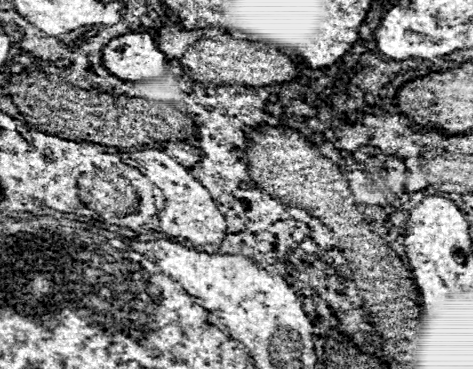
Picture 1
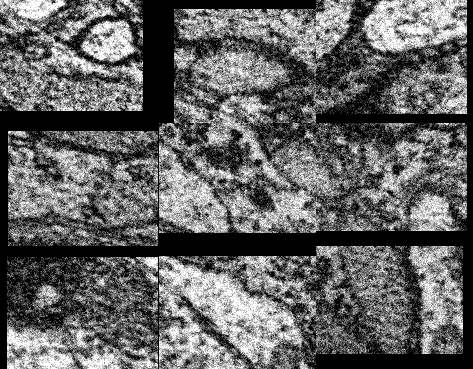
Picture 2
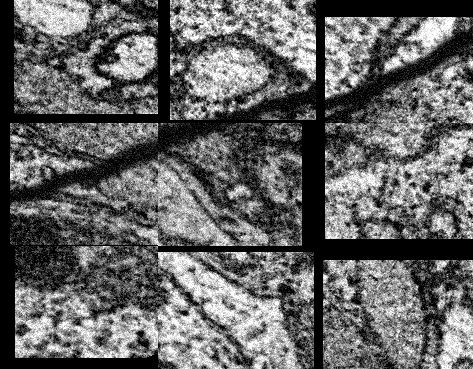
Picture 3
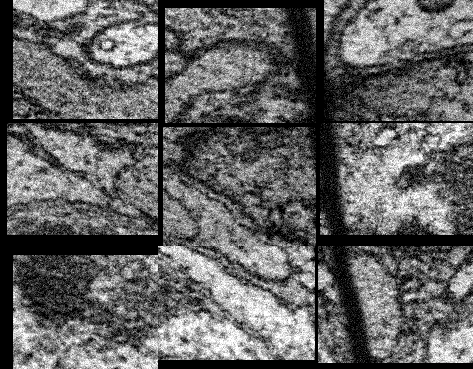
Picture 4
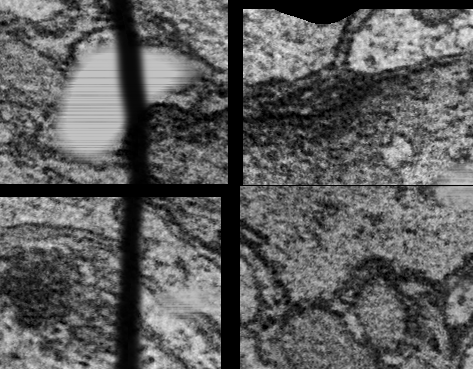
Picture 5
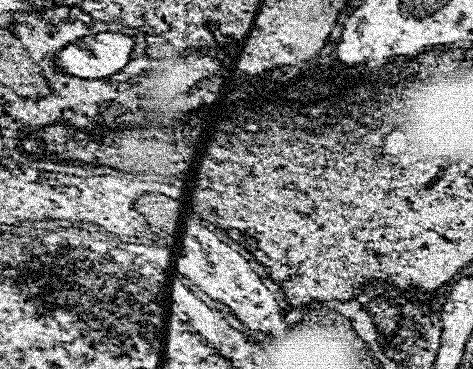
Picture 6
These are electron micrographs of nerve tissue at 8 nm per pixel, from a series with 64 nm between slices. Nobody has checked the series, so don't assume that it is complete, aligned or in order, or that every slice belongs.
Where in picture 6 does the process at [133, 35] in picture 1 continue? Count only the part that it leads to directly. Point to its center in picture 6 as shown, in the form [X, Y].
[94, 57]

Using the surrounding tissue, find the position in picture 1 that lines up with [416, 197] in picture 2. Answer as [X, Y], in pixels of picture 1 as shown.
[423, 212]

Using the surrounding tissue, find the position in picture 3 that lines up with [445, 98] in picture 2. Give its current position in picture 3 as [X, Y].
[453, 104]

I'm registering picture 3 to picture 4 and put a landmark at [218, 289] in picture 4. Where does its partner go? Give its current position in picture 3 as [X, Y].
[192, 291]

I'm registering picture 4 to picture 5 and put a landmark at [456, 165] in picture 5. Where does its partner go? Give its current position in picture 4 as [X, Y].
[448, 147]

